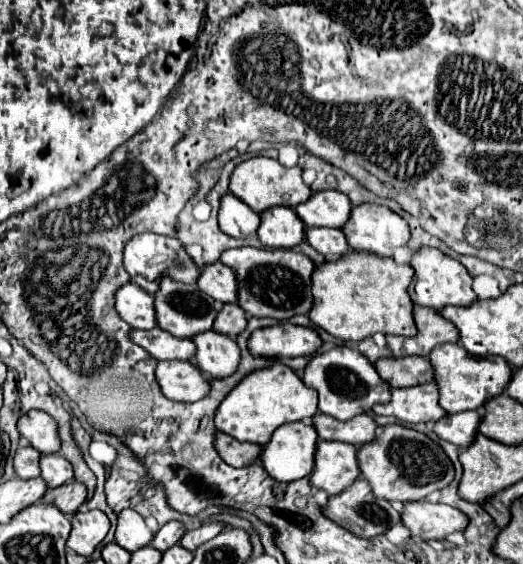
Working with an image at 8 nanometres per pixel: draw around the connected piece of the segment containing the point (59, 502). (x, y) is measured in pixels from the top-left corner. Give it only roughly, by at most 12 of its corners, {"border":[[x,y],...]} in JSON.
{"border":[[80,482],[48,490],[42,498],[64,514],[76,514],[88,490]]}

